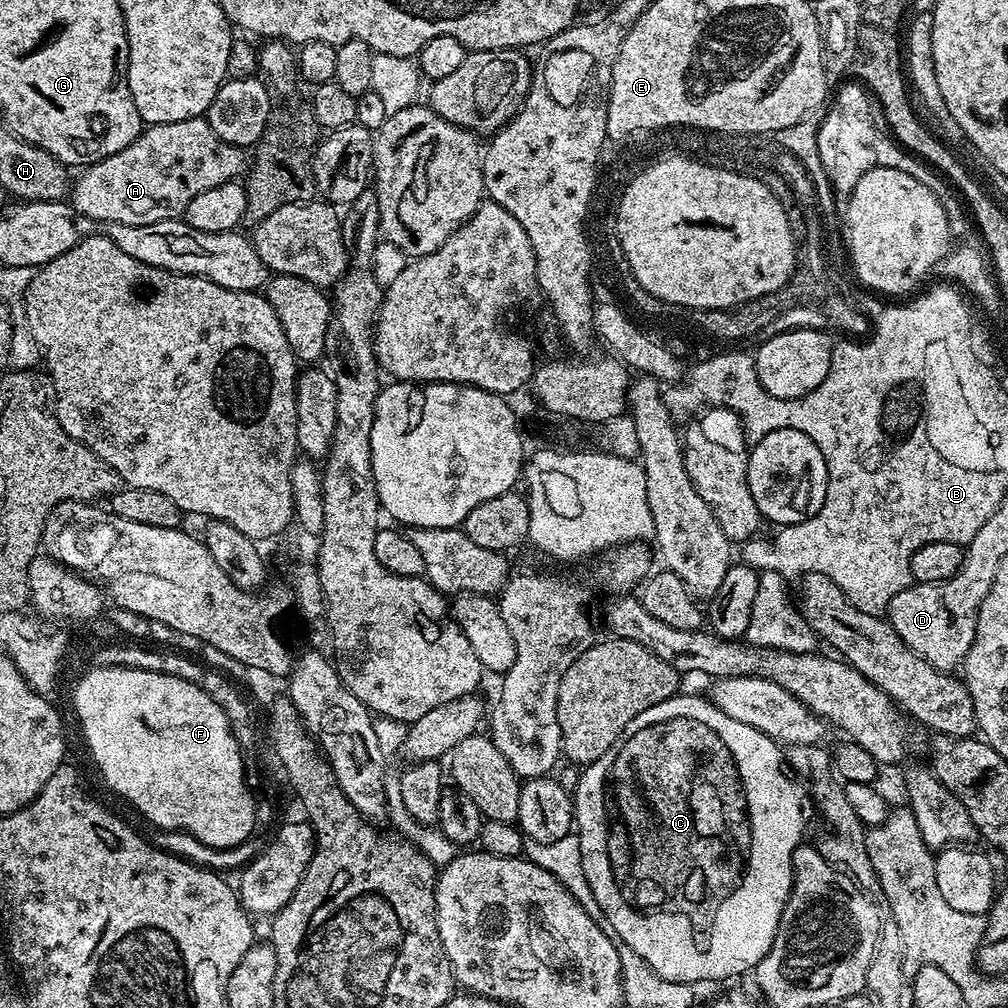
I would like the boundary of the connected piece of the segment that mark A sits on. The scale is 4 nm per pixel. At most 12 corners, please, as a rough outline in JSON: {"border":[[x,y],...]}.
{"border":[[204,116],[149,125],[68,198],[101,224],[183,217],[239,181],[245,149]]}

